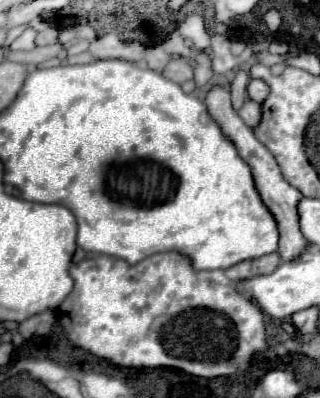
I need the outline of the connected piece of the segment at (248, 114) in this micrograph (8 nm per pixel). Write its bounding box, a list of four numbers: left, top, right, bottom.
[239,101,261,127]

